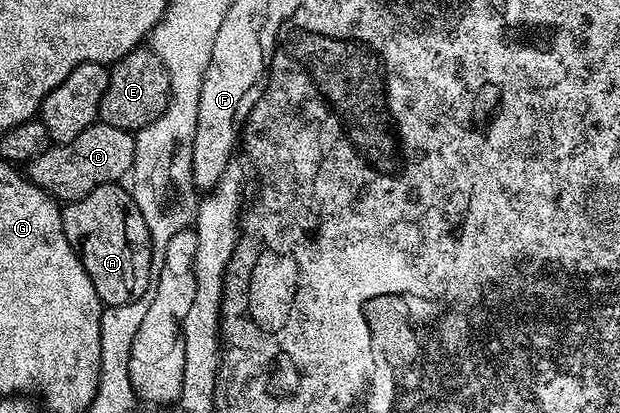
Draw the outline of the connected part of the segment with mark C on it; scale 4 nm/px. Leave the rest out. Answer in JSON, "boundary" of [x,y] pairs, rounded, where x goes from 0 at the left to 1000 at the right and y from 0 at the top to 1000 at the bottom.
{"boundary":[[[156,298],[139,308],[139,317],[116,341],[79,349],[58,383],[44,392],[42,426],[92,487],[115,492],[145,472],[152,453],[198,441],[211,421],[218,390],[218,329],[205,312]]]}

